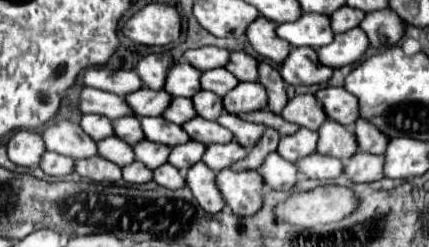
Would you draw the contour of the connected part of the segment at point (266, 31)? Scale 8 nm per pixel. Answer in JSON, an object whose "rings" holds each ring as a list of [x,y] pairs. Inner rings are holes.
{"rings":[[[258,17],[246,29],[246,37],[248,37],[248,43],[252,45],[252,49],[258,55],[262,55],[262,57],[266,57],[274,63],[282,63],[284,55],[288,55],[288,51],[292,47],[274,33],[274,27],[276,25],[272,21],[268,21],[264,17]]]}

